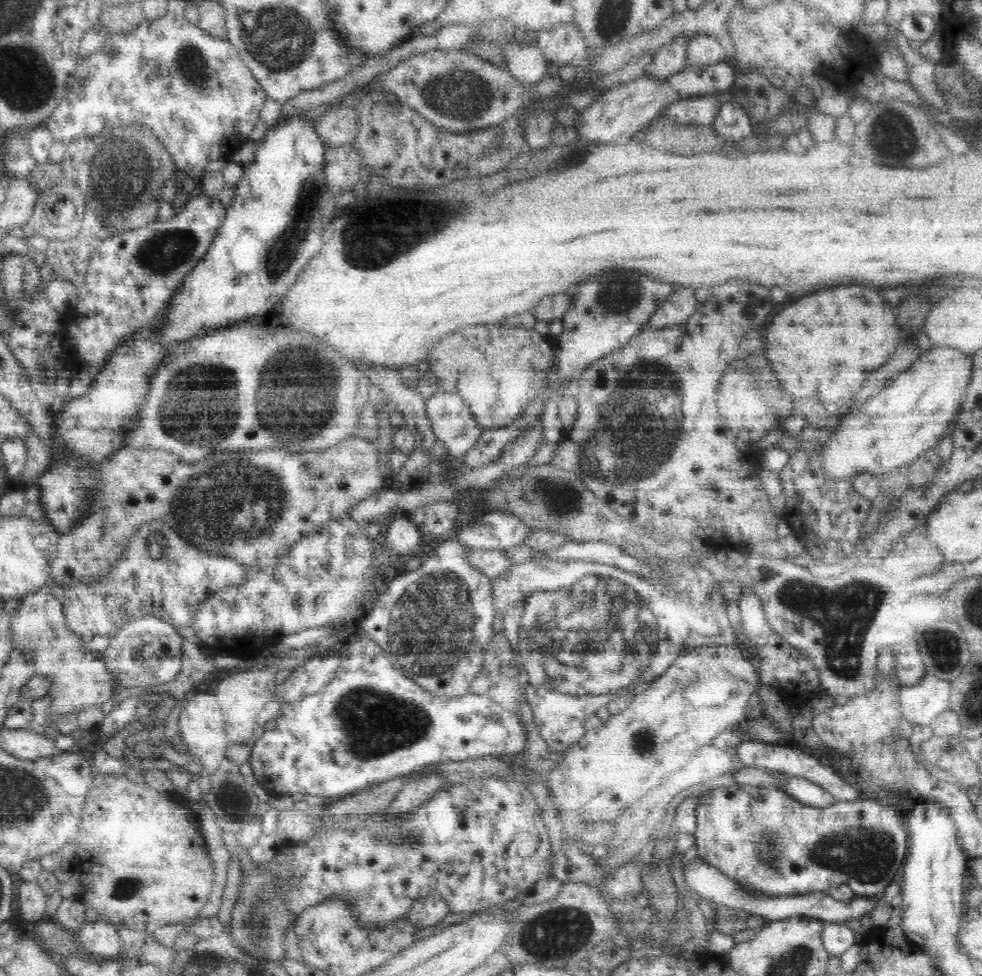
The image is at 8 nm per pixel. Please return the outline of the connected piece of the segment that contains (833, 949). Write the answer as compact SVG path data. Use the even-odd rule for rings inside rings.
M823 922L821 940L829 955L842 955L860 943L859 927L852 923Z

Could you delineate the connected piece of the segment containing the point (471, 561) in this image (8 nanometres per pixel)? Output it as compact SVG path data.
M466 544L462 547L466 563L489 578L496 578L514 566L506 552L500 549L480 549Z

